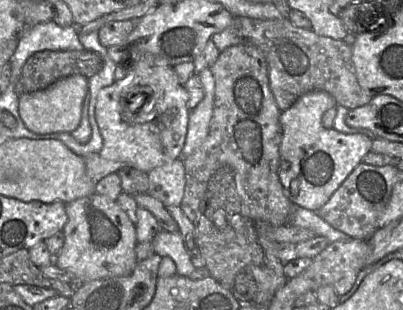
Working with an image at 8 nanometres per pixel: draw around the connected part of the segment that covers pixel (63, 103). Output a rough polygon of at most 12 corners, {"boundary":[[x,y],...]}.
{"boundary":[[64,77],[19,97],[25,126],[71,133],[80,124],[87,77]]}

